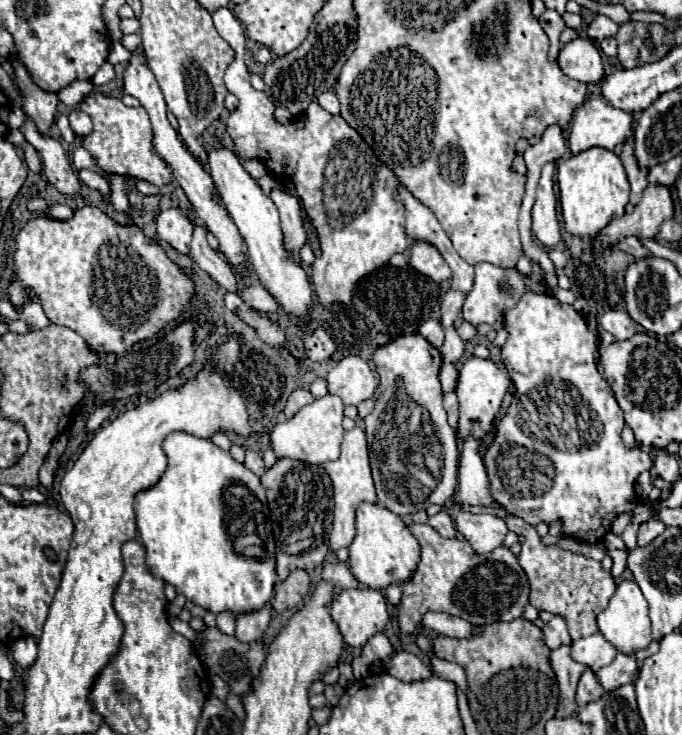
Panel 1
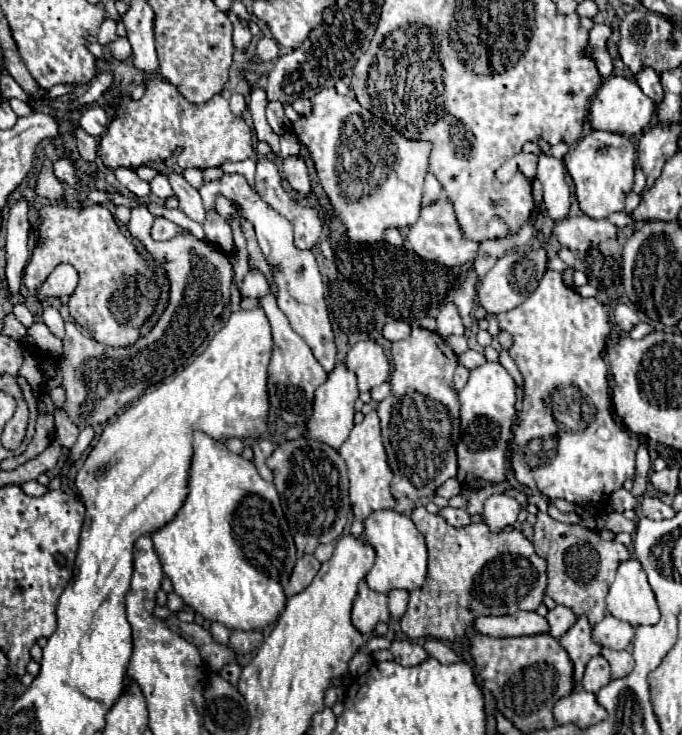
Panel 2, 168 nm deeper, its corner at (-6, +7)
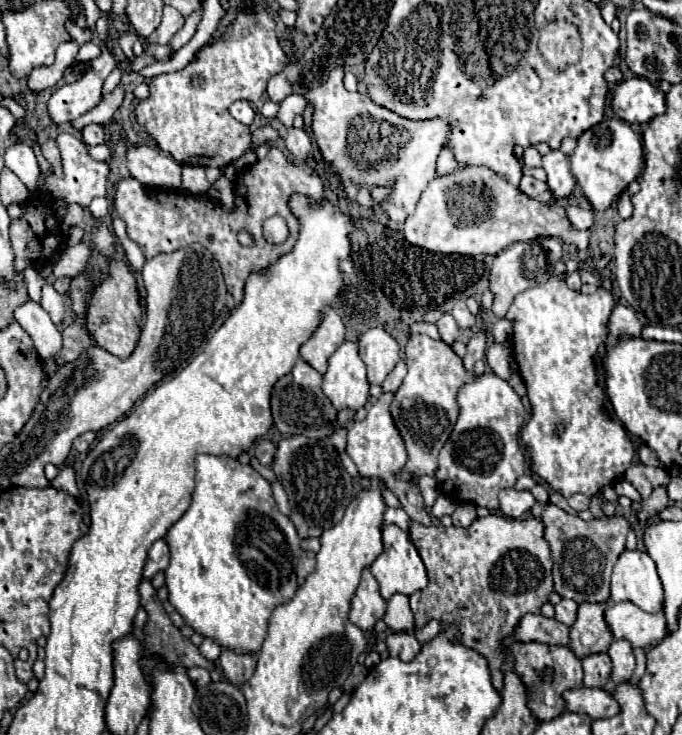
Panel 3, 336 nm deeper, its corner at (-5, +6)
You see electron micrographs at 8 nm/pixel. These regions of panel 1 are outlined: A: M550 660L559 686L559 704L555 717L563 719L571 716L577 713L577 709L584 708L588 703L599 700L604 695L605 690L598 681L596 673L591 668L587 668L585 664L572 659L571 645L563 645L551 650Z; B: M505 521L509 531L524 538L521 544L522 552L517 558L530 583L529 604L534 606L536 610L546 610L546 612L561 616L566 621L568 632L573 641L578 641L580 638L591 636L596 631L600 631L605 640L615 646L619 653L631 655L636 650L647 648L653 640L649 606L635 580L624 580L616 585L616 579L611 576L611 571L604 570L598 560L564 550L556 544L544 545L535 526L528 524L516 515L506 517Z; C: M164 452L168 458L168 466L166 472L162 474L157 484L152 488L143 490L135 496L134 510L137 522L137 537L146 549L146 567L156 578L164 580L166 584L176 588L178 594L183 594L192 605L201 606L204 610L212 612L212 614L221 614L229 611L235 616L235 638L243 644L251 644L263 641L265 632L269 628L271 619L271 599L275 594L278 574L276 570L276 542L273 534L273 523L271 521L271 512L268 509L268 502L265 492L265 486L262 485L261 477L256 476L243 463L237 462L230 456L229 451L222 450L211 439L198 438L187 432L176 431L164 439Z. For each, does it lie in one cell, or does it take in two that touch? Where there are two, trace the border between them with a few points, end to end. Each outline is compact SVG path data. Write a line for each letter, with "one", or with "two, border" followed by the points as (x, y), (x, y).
A: two, border (587, 668), (581, 674), (576, 684), (574, 698), (577, 708)
B: two, border (617, 585), (607, 604), (597, 614), (596, 624), (599, 630)
C: two, border (270, 603), (266, 603), (255, 611), (240, 613), (235, 617)

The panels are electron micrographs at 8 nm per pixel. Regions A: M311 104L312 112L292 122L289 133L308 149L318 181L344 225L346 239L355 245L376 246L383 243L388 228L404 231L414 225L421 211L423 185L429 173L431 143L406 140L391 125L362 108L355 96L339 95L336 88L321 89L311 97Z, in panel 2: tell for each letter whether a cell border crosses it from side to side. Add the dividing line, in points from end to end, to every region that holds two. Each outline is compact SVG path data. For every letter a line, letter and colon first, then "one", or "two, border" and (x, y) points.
A: one

